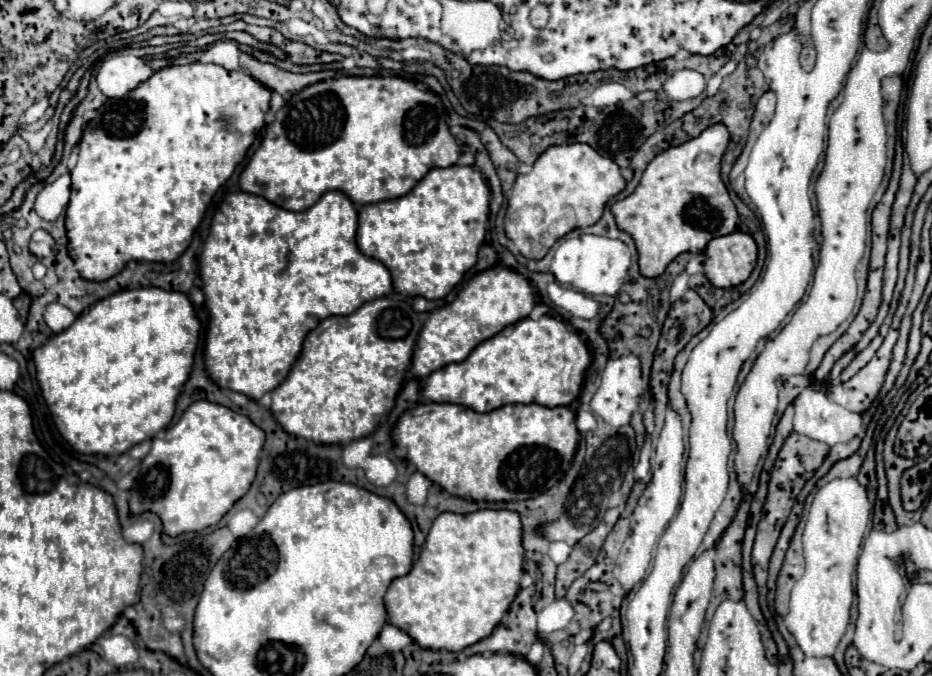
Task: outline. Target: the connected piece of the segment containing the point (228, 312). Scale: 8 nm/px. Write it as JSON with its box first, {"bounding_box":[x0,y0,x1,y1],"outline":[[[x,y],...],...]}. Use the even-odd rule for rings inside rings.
{"bounding_box":[198,192,394,400],"outline":[[[234,192],[228,194],[222,202],[222,206],[218,208],[218,212],[212,218],[212,226],[208,232],[208,238],[202,246],[202,252],[198,256],[198,274],[202,280],[202,292],[204,292],[204,304],[208,308],[210,320],[208,320],[208,330],[206,330],[206,352],[204,352],[204,364],[206,364],[206,372],[210,374],[212,382],[216,386],[220,386],[222,390],[232,390],[232,392],[240,392],[252,400],[260,400],[266,392],[272,392],[278,384],[284,382],[284,378],[288,376],[292,364],[296,362],[300,350],[302,350],[302,342],[304,336],[316,328],[316,324],[328,316],[344,316],[344,314],[352,314],[356,312],[364,302],[380,298],[380,296],[388,296],[394,292],[392,288],[392,280],[390,280],[390,272],[384,268],[384,264],[380,264],[378,260],[372,260],[368,256],[364,256],[358,246],[356,246],[356,226],[358,226],[358,212],[354,208],[354,204],[350,202],[348,196],[344,196],[342,192],[326,192],[312,208],[302,210],[302,212],[290,212],[284,208],[278,208],[276,204],[256,196],[256,194],[246,194],[246,192]]]}

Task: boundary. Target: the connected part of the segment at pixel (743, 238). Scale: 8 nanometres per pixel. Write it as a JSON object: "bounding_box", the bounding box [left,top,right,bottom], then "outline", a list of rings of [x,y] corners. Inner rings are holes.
{"bounding_box":[704,232,756,288],"outline":[[[746,232],[712,238],[704,250],[704,274],[716,288],[742,284],[756,266],[756,242]]]}

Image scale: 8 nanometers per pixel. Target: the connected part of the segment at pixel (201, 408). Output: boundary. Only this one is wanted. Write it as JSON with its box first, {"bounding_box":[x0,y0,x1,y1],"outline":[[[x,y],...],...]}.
{"bounding_box":[130,400,264,536],"outline":[[[198,400],[190,404],[174,426],[154,436],[150,452],[142,458],[136,484],[134,488],[130,488],[130,516],[154,512],[162,520],[162,528],[168,536],[200,532],[208,526],[218,524],[222,516],[234,506],[234,502],[250,490],[262,446],[264,432],[254,426],[246,416],[236,414],[226,406],[212,404],[208,400]]]}

